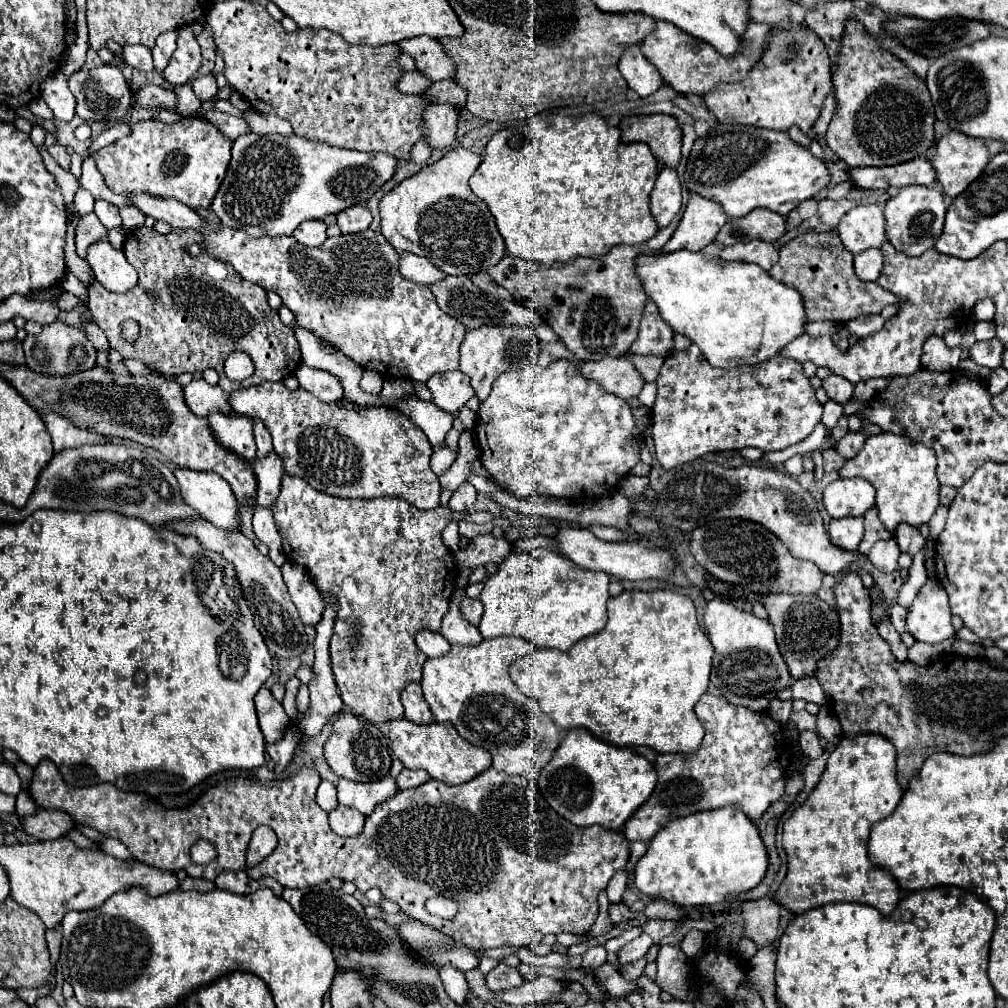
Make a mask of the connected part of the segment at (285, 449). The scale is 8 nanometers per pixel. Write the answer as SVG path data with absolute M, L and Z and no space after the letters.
M282 381L232 391L228 403L236 413L264 419L266 427L270 429L274 449L284 463L284 471L288 475L302 477L322 493L360 499L398 497L418 509L434 509L440 505L440 483L428 465L432 445L428 443L422 429L416 427L416 423L402 411L390 407L358 407L356 403L346 399L324 403L302 387L290 391Z

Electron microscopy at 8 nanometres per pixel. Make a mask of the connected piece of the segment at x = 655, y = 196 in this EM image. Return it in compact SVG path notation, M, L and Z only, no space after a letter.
M664 169L650 193L650 211L658 227L666 227L682 207L680 181L674 169Z

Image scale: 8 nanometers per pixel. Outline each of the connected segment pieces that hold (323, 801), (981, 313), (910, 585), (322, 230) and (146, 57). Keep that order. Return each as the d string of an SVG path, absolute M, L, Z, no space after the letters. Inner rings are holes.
M322 781L320 787L318 787L318 803L320 807L324 807L324 811L334 811L338 807L338 801L336 801L336 787L330 783L330 781Z
M980 299L976 303L976 319L984 319L984 321L992 321L994 319L994 301L992 299Z
M918 553L912 559L912 565L910 565L910 569L906 573L906 581L902 583L902 589L898 593L898 603L904 609L910 609L916 593L922 589L926 579L928 579L928 575L926 575L926 567L924 567L924 553Z
M304 221L296 227L294 239L308 247L320 247L326 241L326 223L324 221Z
M126 45L124 47L124 61L134 69L145 72L152 71L154 68L151 49L146 45Z

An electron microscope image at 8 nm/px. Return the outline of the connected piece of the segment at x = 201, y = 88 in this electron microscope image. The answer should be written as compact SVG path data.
M212 75L199 76L192 81L192 91L196 93L196 97L200 101L210 101L216 97L218 87L216 87L216 79Z

